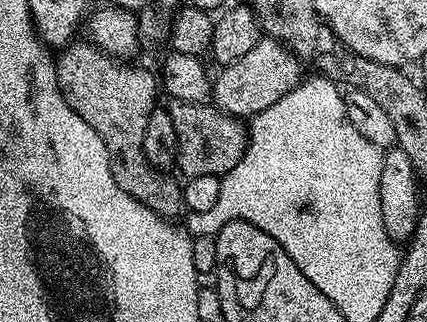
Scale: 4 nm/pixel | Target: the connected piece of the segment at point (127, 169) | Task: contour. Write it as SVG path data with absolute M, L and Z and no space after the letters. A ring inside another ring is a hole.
M95 44L65 45L55 58L56 78L60 93L70 103L70 107L102 139L112 162L112 174L122 187L134 199L138 199L146 207L150 207L161 217L176 219L182 212L182 189L168 178L161 170L154 168L142 151L142 135L146 131L146 123L152 110L157 108L156 89L158 93L158 77L148 69L135 69L132 63L109 57Z

